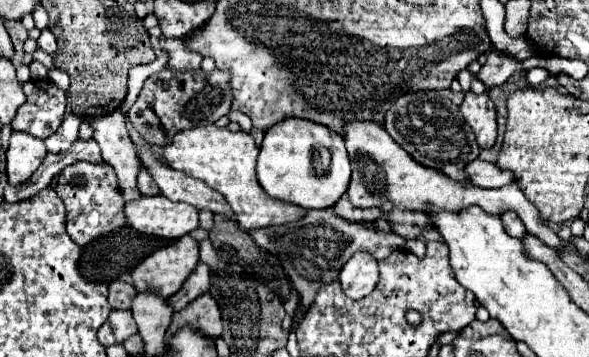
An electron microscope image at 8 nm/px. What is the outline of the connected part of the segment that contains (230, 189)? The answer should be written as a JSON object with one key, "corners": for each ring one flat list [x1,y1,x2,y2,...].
{"corners":[[217,125,195,127,177,133,173,143,167,145,163,151,165,151,163,157,169,167,205,181,211,189,221,193,225,201,231,205,237,223,243,231,253,231,271,225,285,225,305,215,305,209,273,199,263,191,263,187,255,177,255,159,259,155,259,149,249,133,243,131,233,133,229,129,219,129]]}

